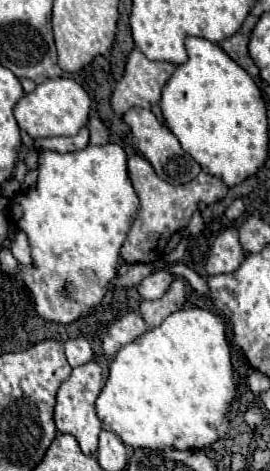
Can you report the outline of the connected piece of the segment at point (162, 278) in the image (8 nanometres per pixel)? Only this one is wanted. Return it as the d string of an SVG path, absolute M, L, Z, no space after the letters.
M153 271L137 285L137 291L143 299L159 299L167 291L171 281L173 281L173 275L169 275L167 271Z

